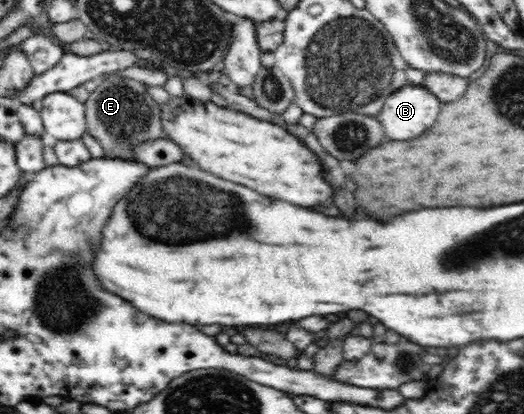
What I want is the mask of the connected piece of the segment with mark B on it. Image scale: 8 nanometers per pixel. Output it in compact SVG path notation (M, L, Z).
M407 84L388 96L376 119L394 141L408 141L422 135L436 123L440 101L423 85Z

